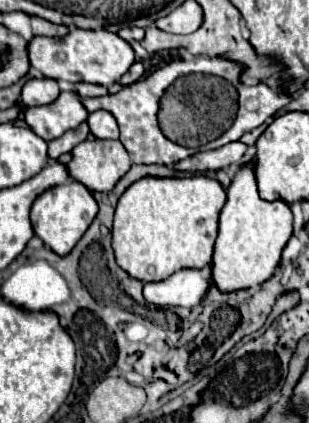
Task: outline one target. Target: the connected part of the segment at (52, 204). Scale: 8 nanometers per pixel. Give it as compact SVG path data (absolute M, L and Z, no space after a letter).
M71 180L67 184L53 186L37 196L37 200L33 202L33 208L31 208L31 224L33 224L33 232L55 254L65 256L81 240L81 236L85 234L85 230L93 222L95 214L97 214L97 202L95 202L91 190L87 190L87 186L83 186L77 180Z

